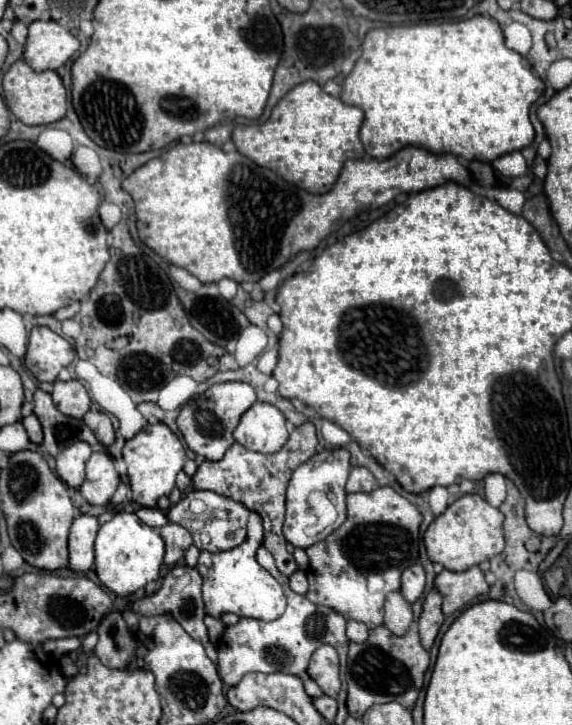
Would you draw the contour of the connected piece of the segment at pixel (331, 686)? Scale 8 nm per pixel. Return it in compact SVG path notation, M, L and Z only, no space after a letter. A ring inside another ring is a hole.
M324 644L314 652L308 664L308 674L318 682L318 686L322 686L322 690L328 696L338 696L338 690L340 690L338 654L332 646Z

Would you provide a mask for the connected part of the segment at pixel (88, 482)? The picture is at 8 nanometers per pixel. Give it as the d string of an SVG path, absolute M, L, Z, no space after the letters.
M92 452L90 460L86 462L86 480L80 486L80 492L86 502L94 506L108 504L118 484L120 476L114 468L112 458L106 452Z

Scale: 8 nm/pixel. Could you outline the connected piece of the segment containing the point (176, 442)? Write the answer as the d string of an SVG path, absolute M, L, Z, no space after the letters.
M162 422L146 424L132 440L126 440L122 448L122 456L128 466L132 500L148 508L154 508L160 496L168 496L172 492L176 474L182 470L184 462L188 460L180 438Z

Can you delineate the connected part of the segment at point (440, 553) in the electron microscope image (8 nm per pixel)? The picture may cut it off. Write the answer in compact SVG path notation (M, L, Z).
M464 494L456 498L446 508L444 514L436 516L428 526L428 530L424 532L424 546L428 558L432 562L442 564L446 570L454 570L454 572L464 572L470 566L490 560L492 556L504 550L502 522L504 522L504 514L498 508L490 506L482 496Z

